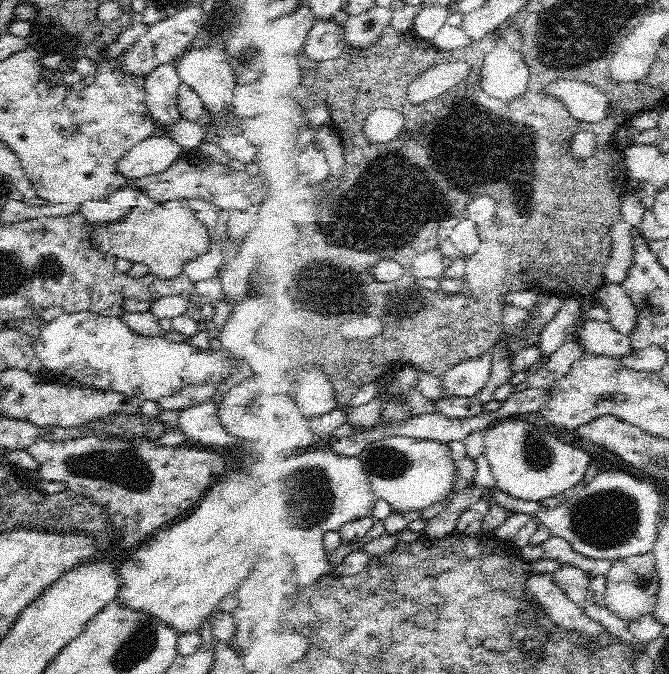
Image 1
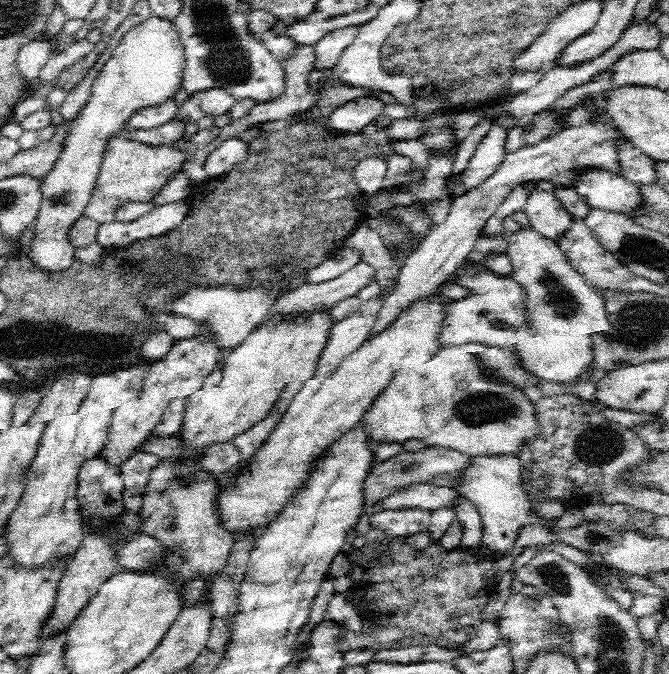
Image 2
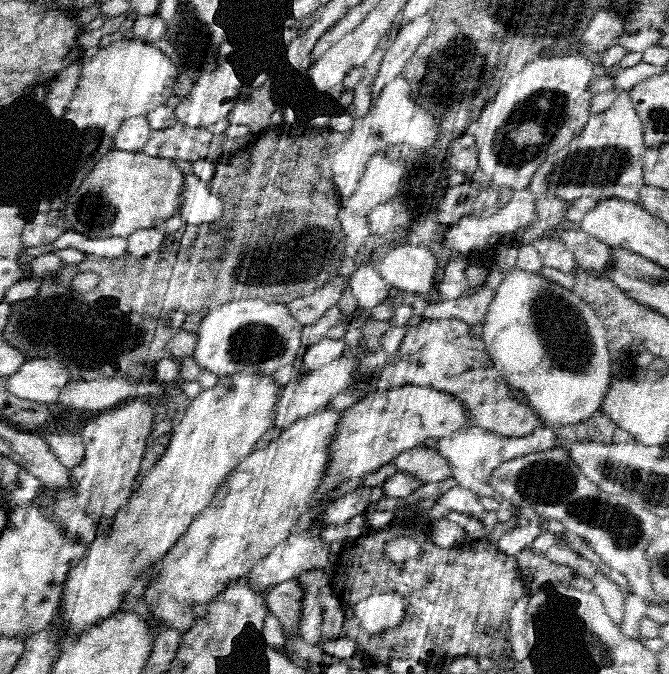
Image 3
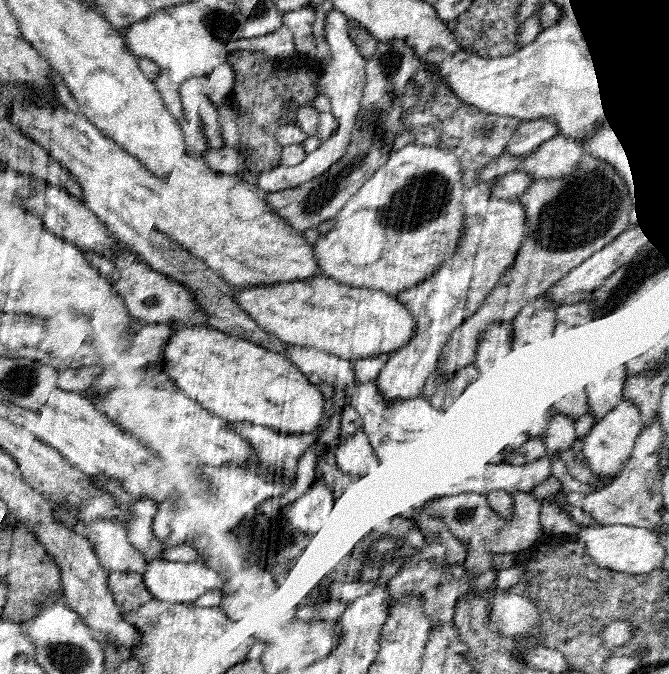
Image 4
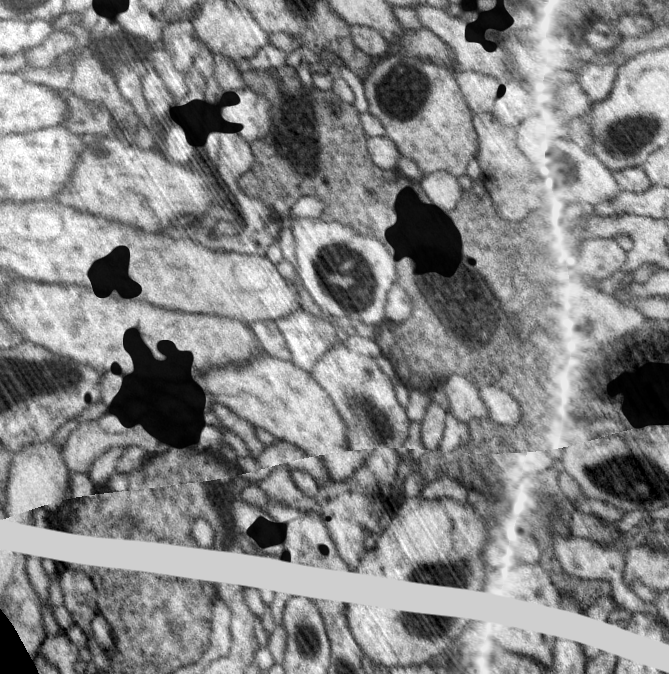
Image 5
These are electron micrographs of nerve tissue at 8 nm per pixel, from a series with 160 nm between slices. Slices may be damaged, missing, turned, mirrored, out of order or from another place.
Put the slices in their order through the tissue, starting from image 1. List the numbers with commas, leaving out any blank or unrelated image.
1, 5, 3, 2, 4

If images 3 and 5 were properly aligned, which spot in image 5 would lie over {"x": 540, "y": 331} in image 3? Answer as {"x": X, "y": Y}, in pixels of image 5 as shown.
{"x": 451, "y": 548}

